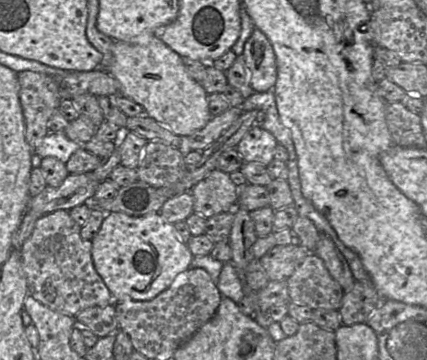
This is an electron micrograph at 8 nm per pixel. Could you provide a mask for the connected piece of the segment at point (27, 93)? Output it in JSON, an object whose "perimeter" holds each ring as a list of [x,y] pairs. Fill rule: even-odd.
{"perimeter":[[[21,71],[17,76],[25,119],[25,139],[34,150],[48,134],[48,121],[59,108],[62,99],[51,77],[33,71]]]}

